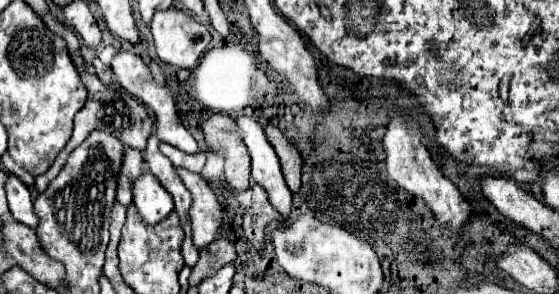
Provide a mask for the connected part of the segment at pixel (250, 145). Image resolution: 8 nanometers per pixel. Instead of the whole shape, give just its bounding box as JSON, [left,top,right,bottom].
[233,116,291,216]

